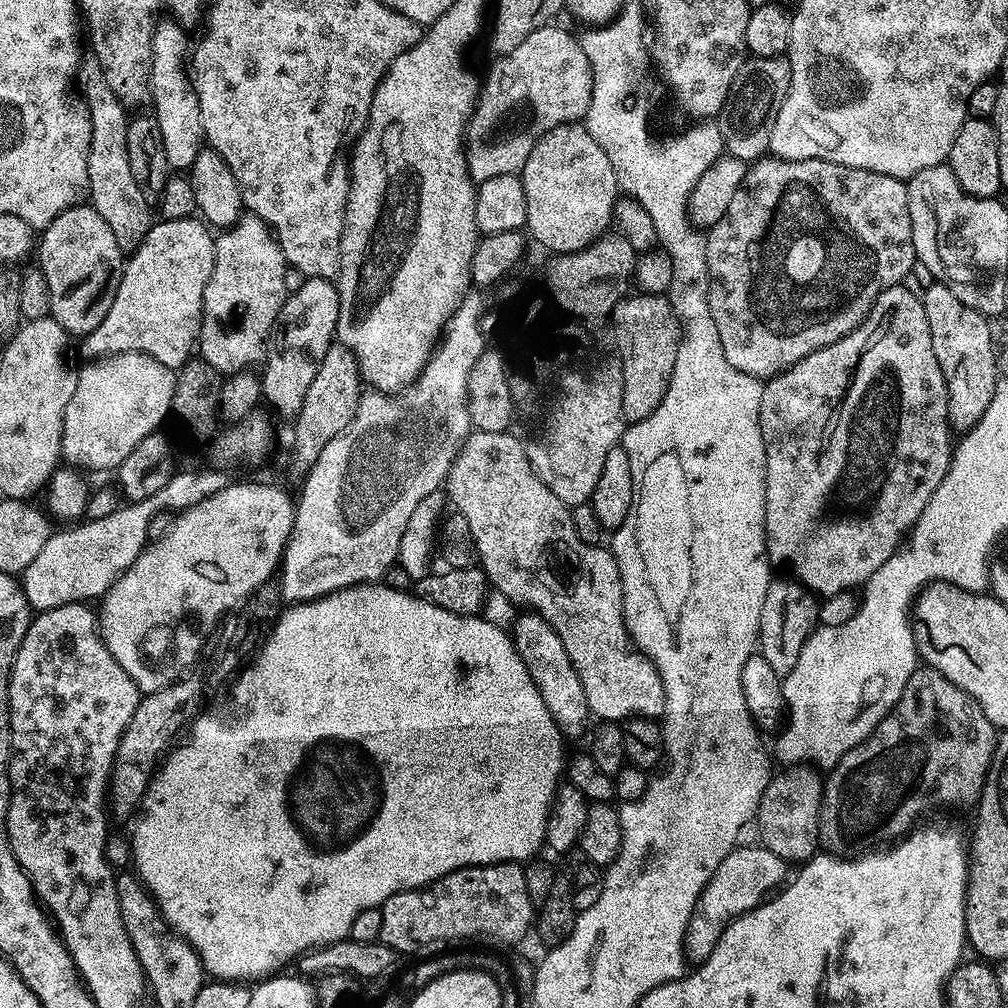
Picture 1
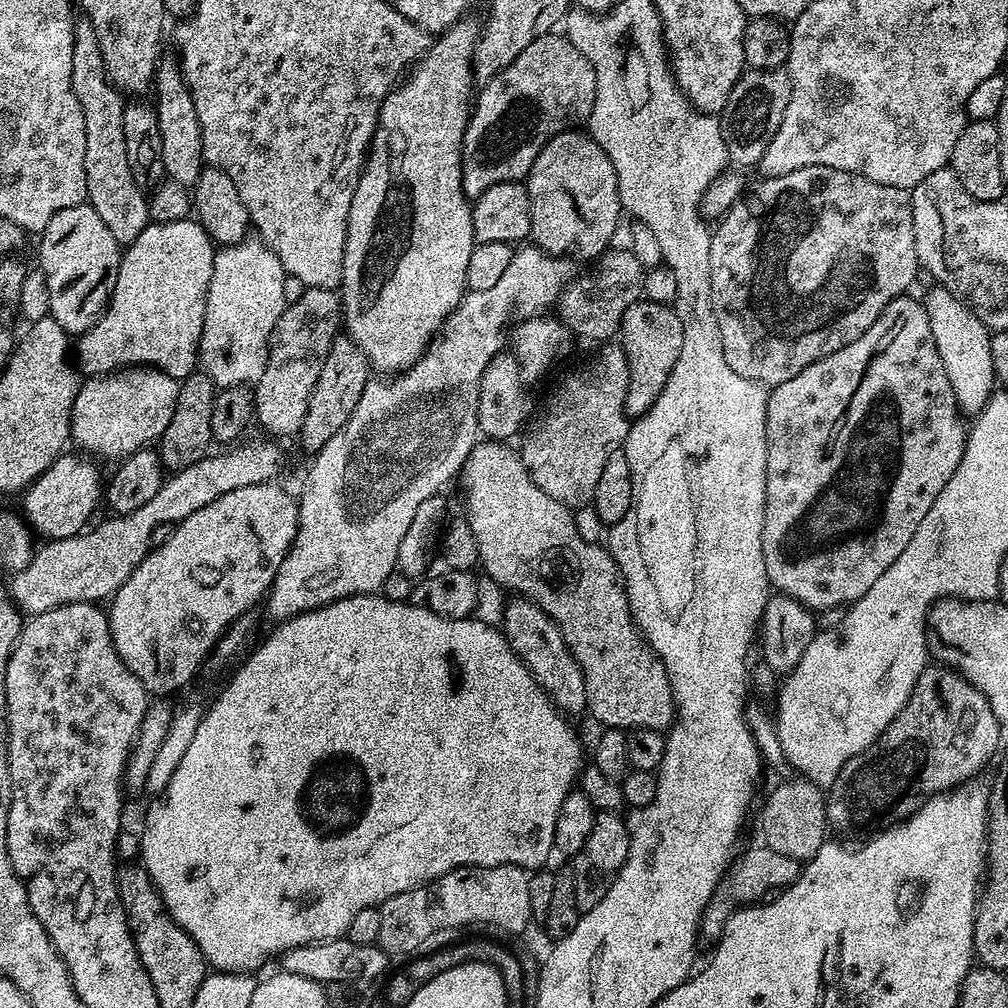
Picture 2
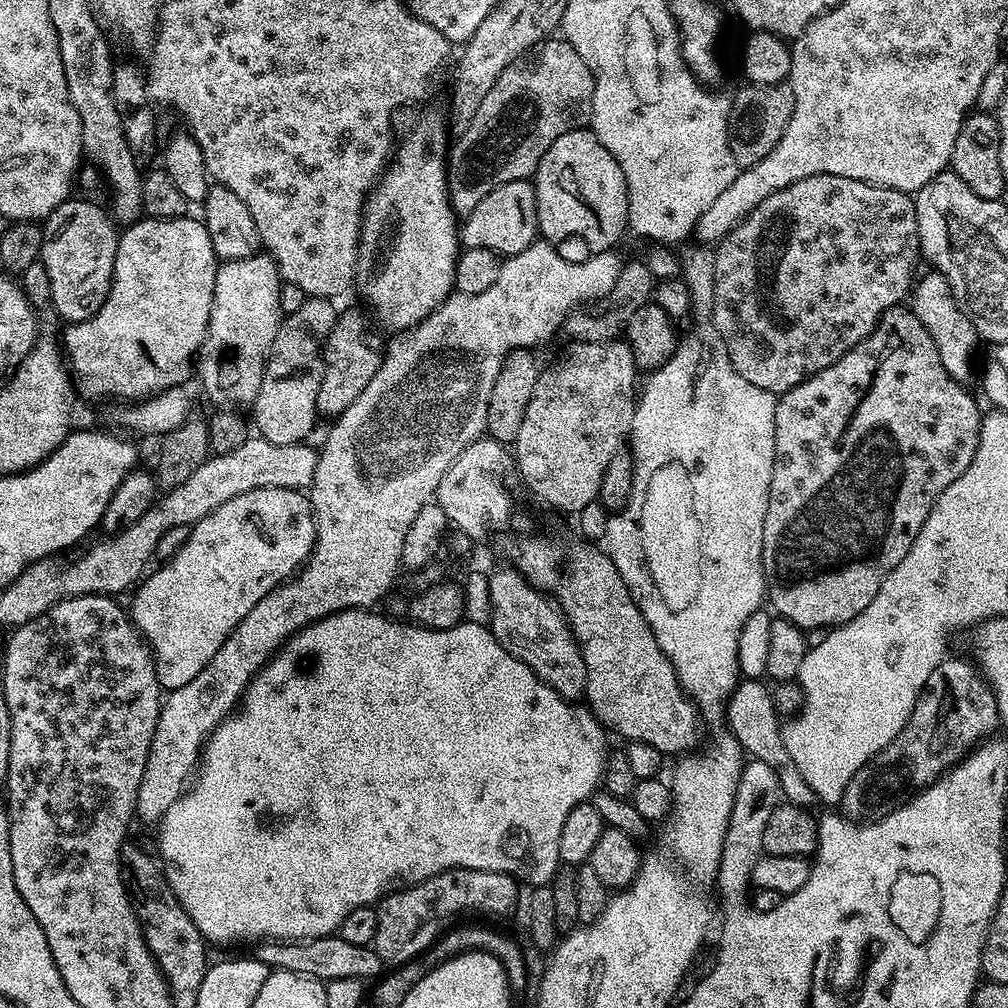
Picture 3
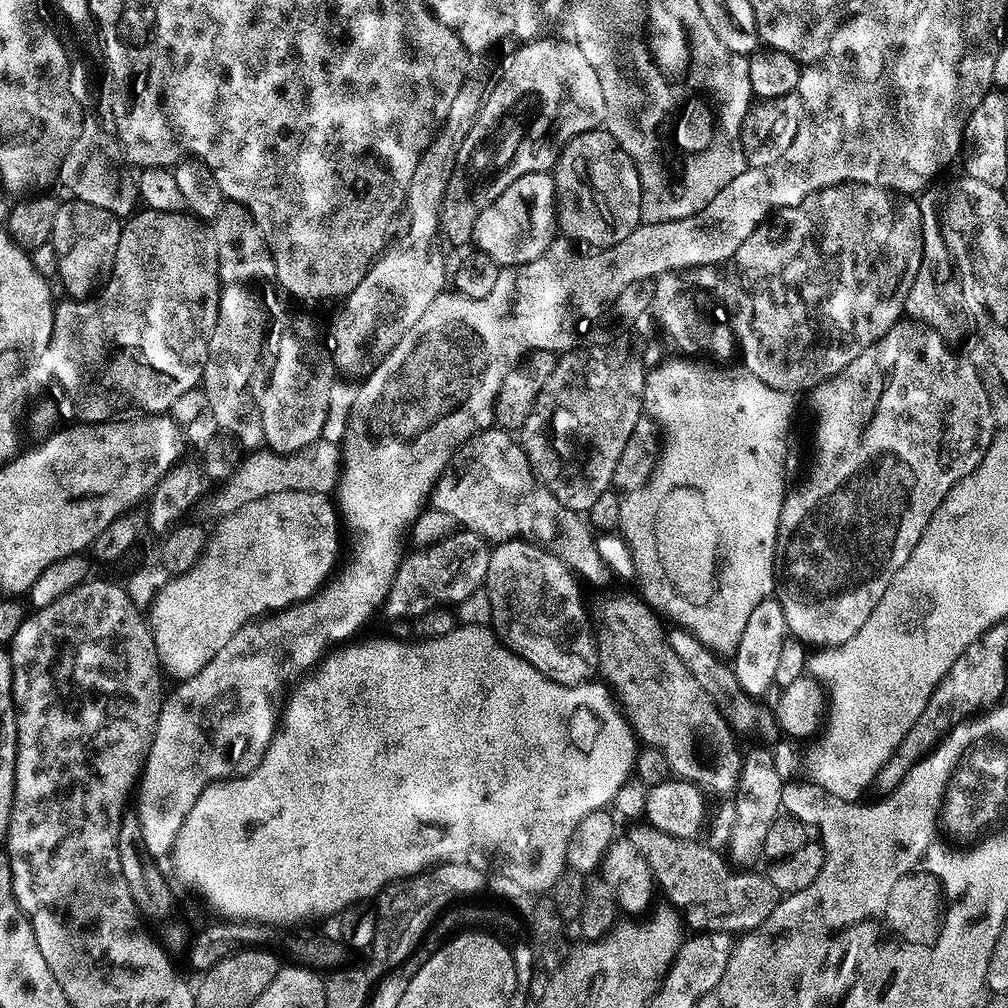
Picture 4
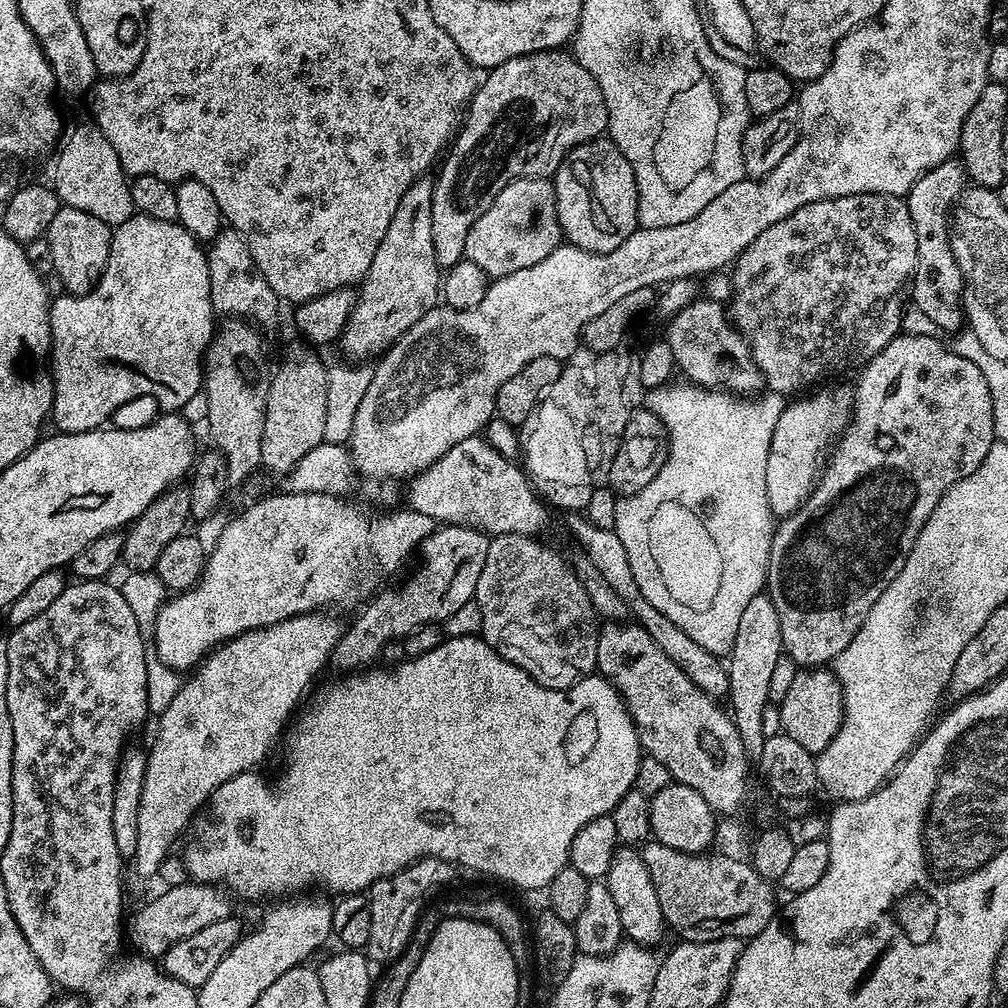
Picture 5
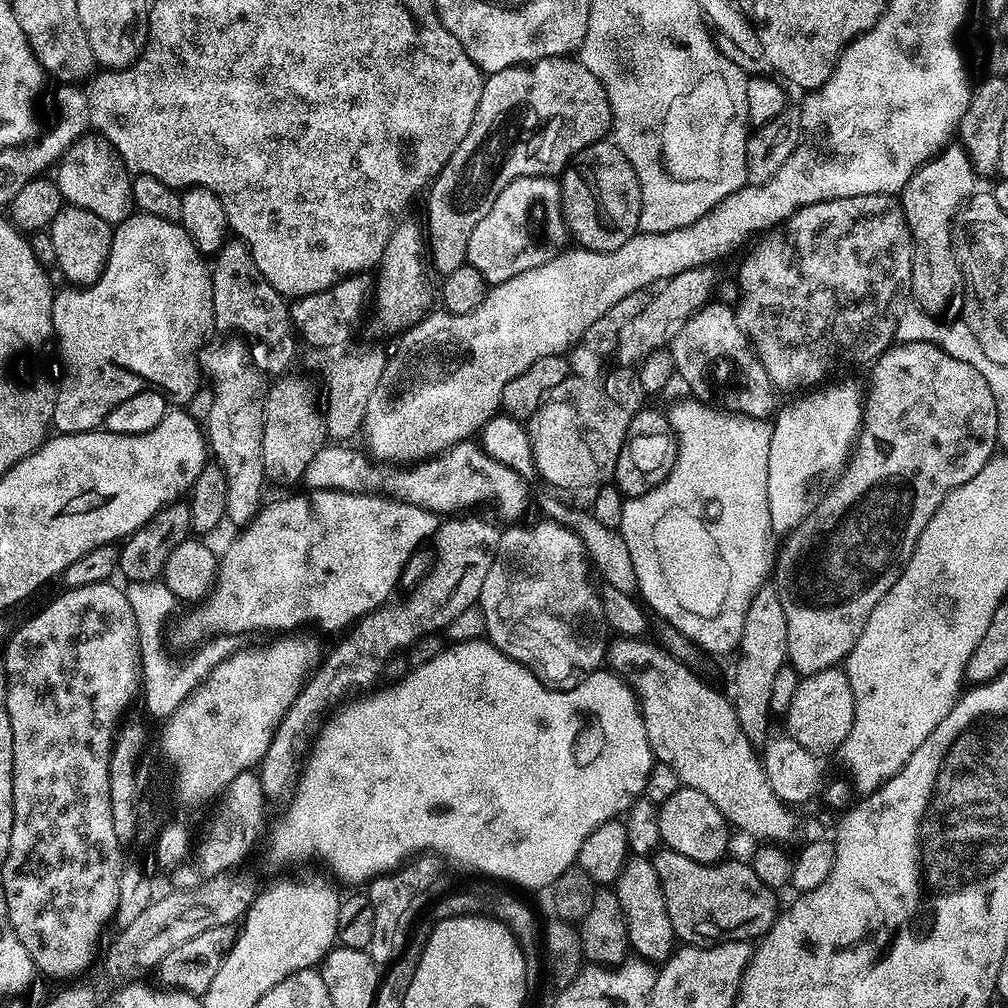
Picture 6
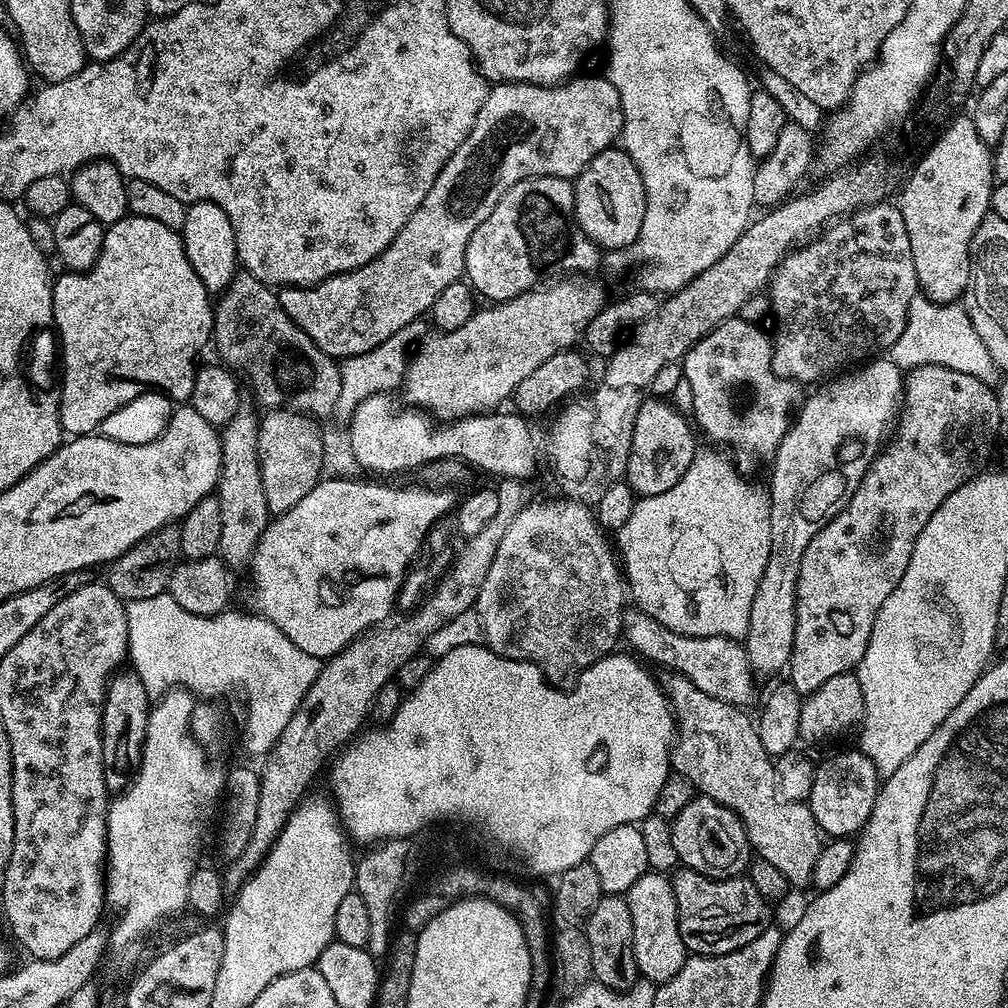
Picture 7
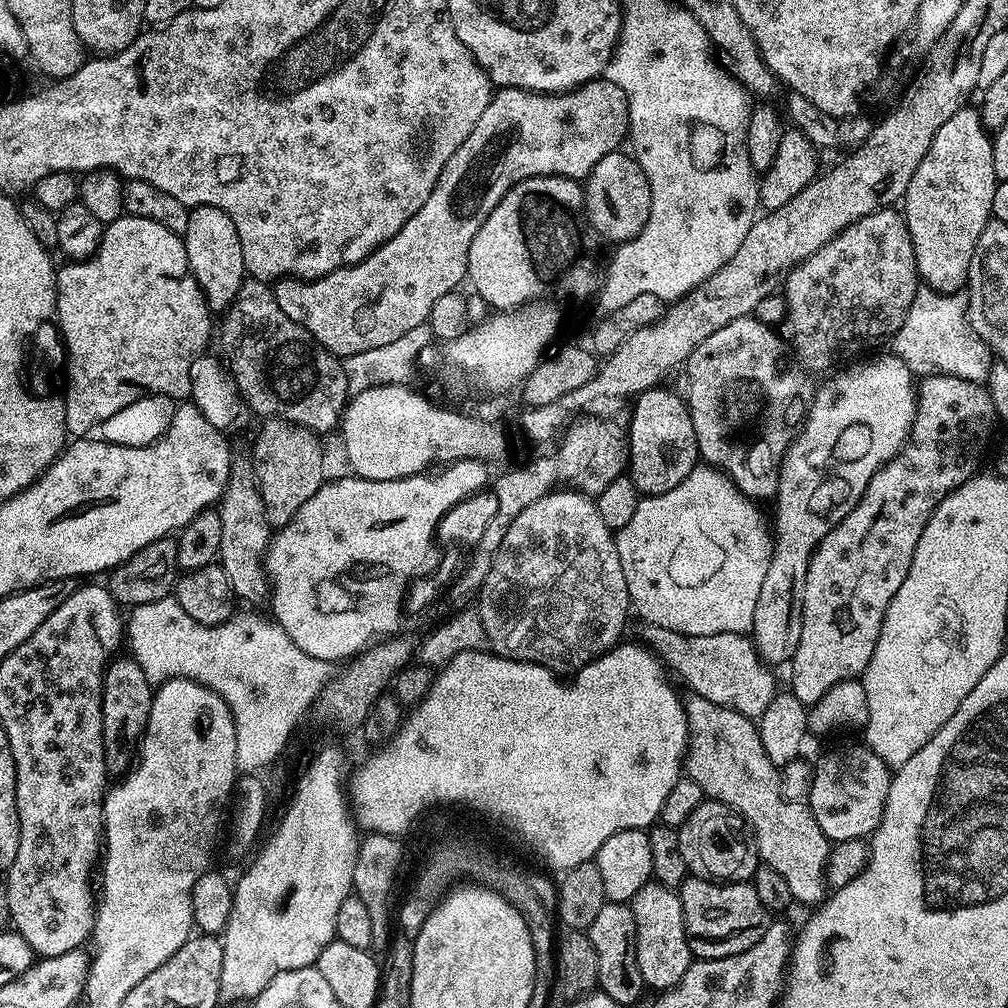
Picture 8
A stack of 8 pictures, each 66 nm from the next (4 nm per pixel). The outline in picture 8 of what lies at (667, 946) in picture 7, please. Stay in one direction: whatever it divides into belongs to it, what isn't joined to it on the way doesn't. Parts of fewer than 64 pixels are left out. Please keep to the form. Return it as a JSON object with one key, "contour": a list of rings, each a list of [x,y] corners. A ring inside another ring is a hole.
{"contour":[[[650,882],[638,892],[630,901],[630,907],[634,914],[634,926],[636,927],[636,949],[638,950],[638,970],[642,974],[645,985],[649,989],[667,990],[682,982],[682,974],[686,974],[688,967],[694,959],[688,941],[690,939],[684,919],[682,918],[682,902],[679,895],[673,889],[661,884]]]}

